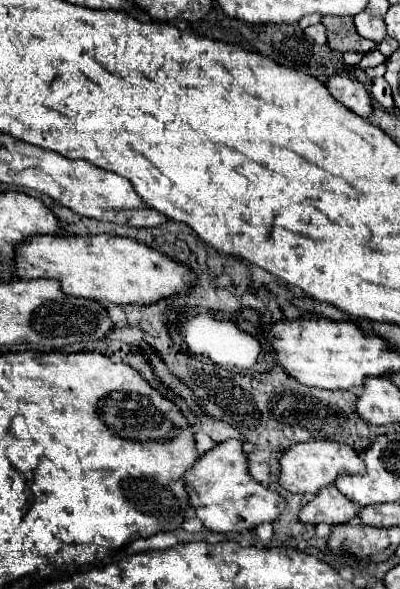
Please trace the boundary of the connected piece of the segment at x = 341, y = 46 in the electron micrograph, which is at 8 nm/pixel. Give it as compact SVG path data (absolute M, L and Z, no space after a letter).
M323 17L321 21L327 27L327 37L329 37L329 47L335 51L357 51L357 53L367 53L375 49L377 45L363 39L353 23L353 17Z

